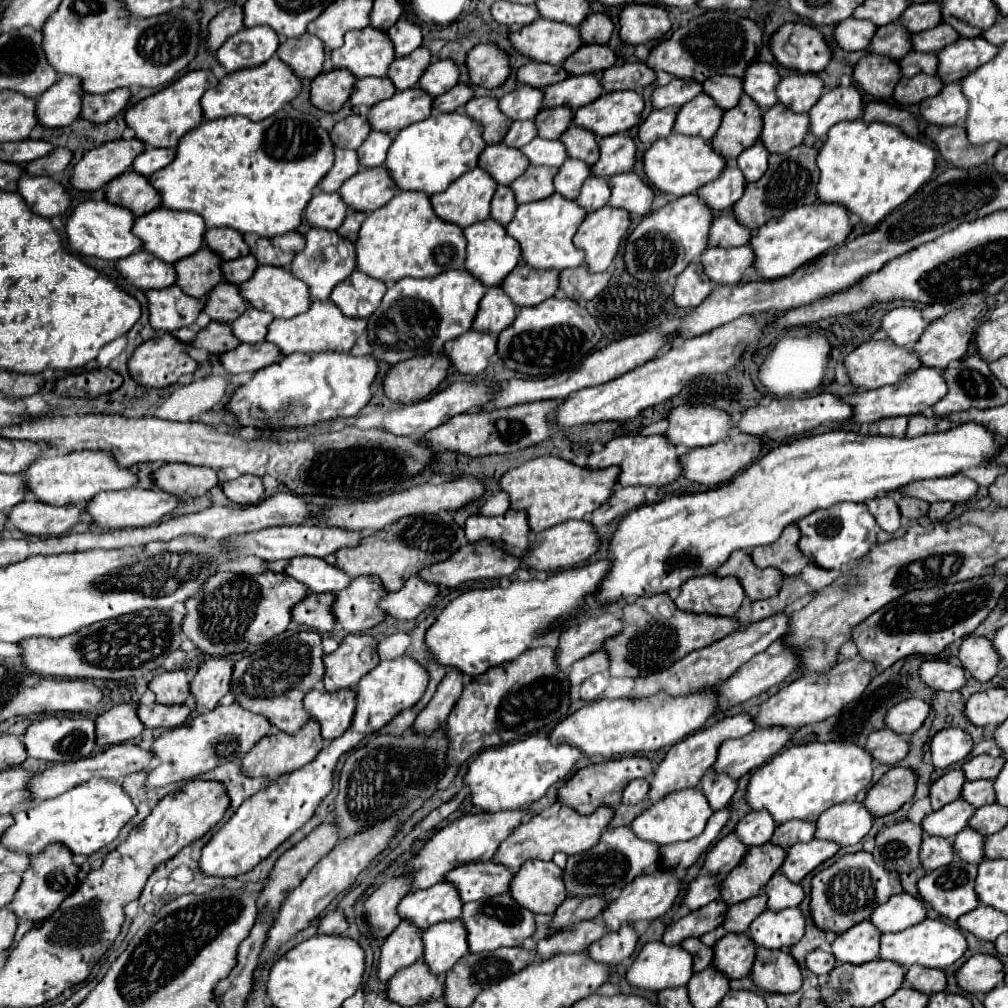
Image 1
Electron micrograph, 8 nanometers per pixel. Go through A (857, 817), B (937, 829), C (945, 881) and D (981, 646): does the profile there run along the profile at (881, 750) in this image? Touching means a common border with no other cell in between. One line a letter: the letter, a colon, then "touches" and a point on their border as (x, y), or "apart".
A: apart
B: apart
C: apart
D: apart

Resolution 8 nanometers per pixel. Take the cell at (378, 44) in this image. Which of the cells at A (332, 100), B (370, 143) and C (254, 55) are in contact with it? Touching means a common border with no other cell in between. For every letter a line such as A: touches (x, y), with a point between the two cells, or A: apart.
A: touches (347, 71)
B: apart
C: apart

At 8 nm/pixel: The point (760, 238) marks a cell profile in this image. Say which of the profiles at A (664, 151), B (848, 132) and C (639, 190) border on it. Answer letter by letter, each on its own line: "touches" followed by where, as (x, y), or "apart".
A: apart
B: touches (835, 204)
C: apart

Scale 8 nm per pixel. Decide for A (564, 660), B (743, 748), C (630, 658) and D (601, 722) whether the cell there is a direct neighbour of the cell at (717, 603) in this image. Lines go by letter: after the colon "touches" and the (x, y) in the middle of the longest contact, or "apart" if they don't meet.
A: apart
B: apart
C: touches (701, 613)
D: apart

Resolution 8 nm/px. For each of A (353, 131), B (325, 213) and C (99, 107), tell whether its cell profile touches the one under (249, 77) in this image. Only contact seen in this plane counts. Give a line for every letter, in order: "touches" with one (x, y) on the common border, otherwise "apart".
A: apart
B: apart
C: apart

